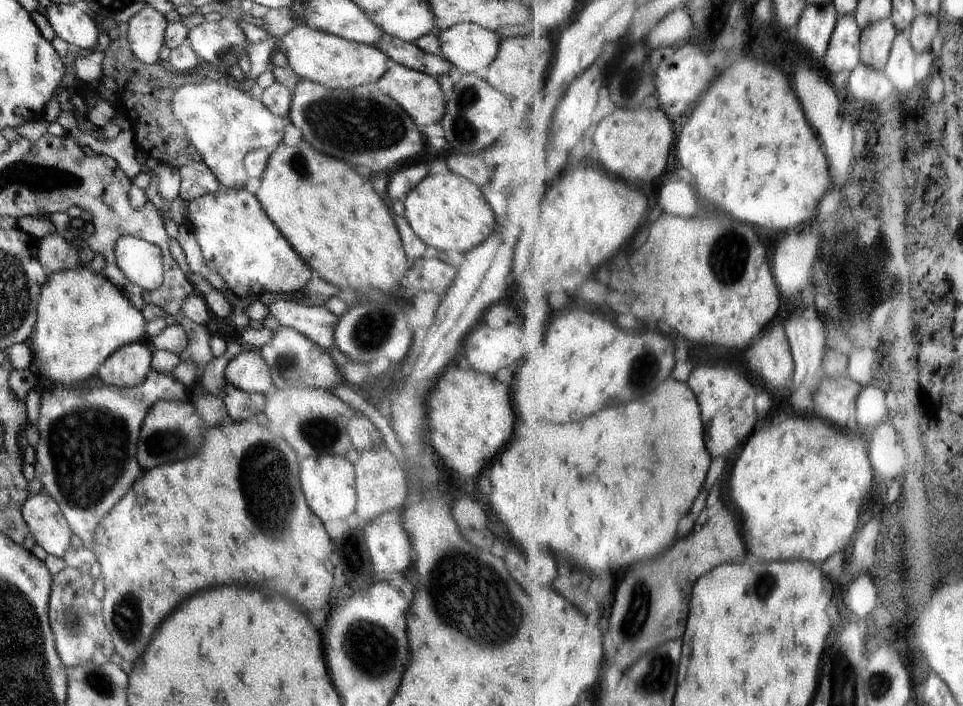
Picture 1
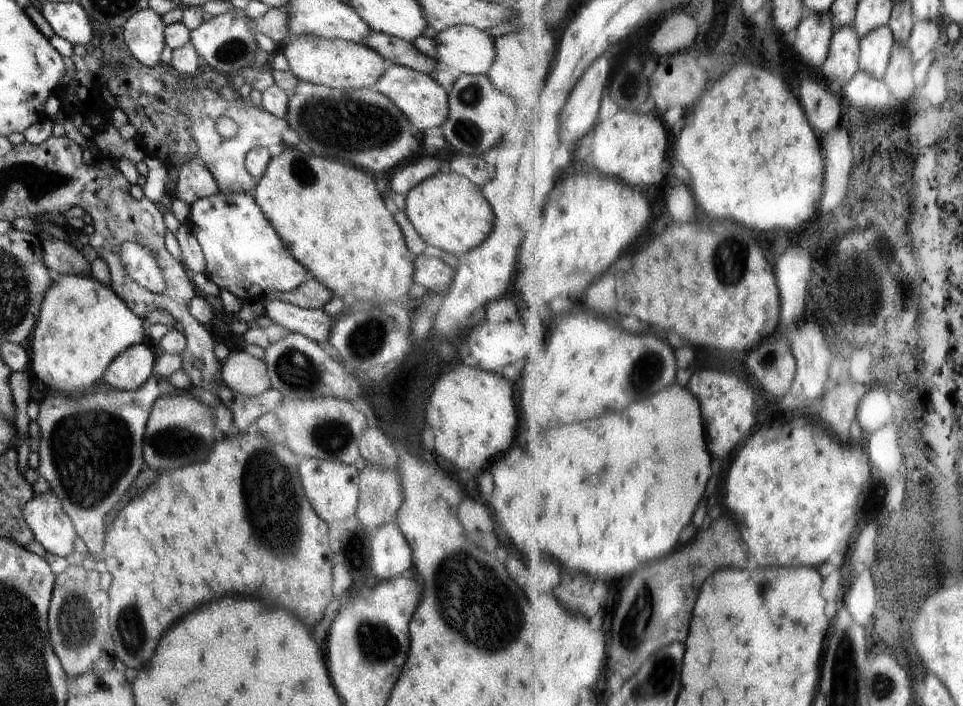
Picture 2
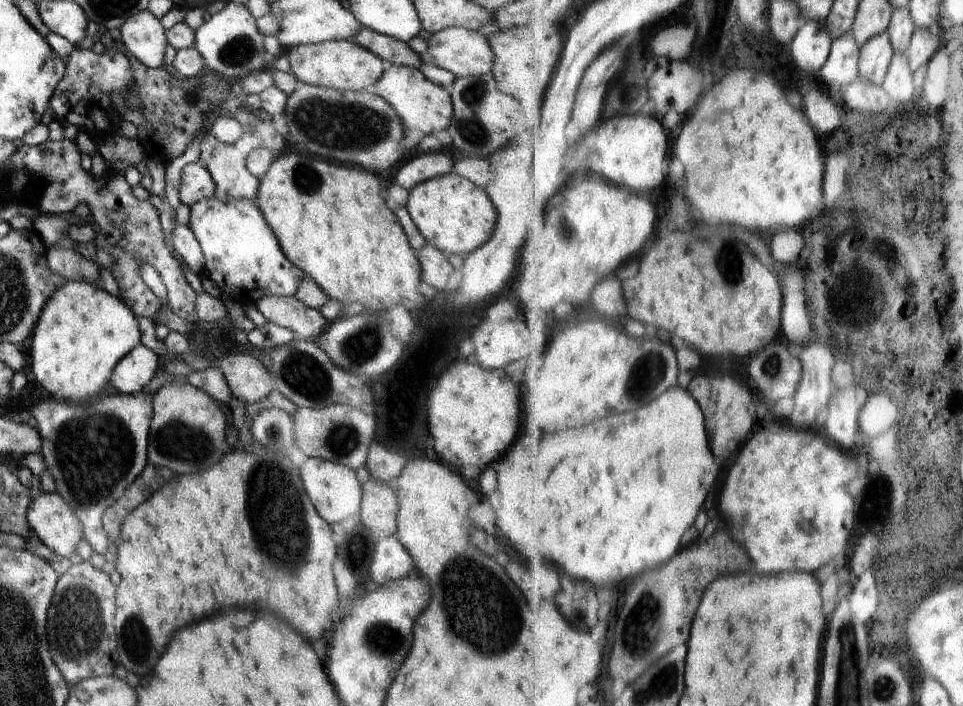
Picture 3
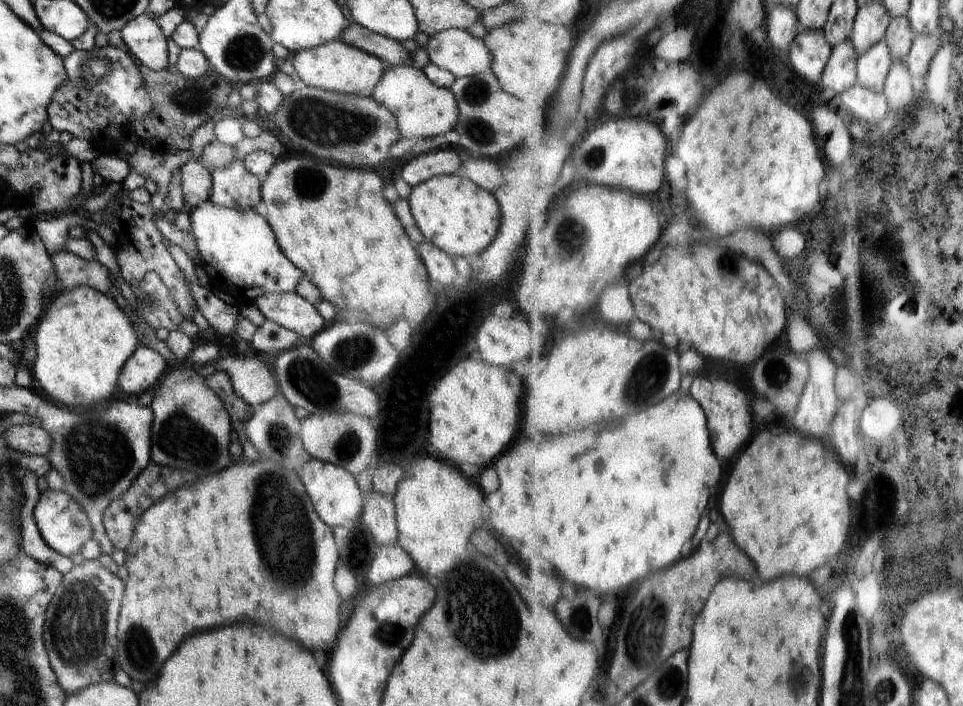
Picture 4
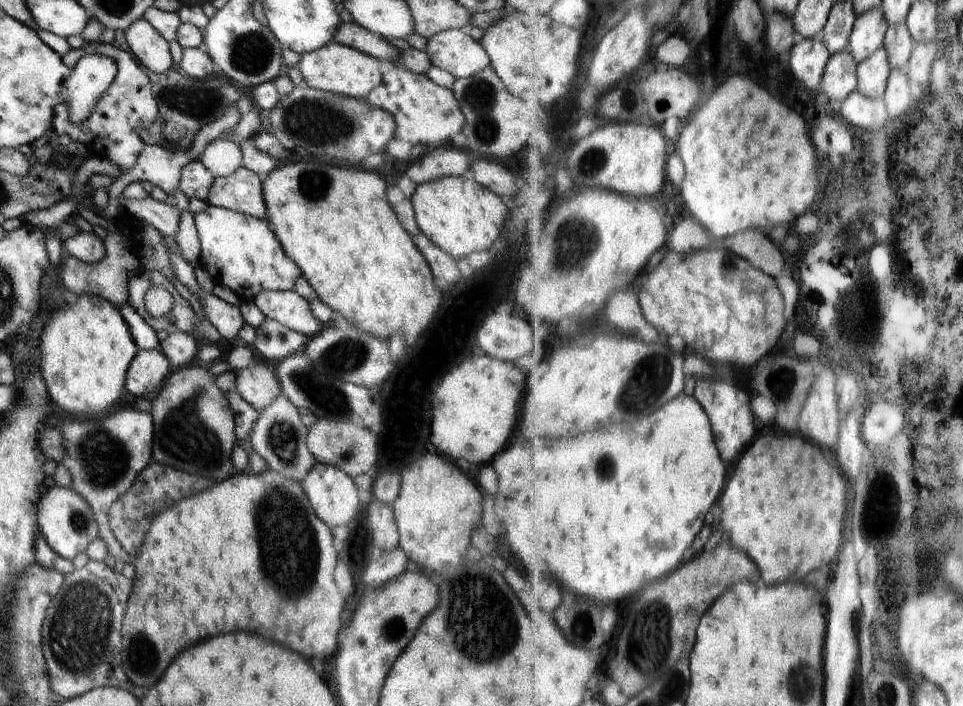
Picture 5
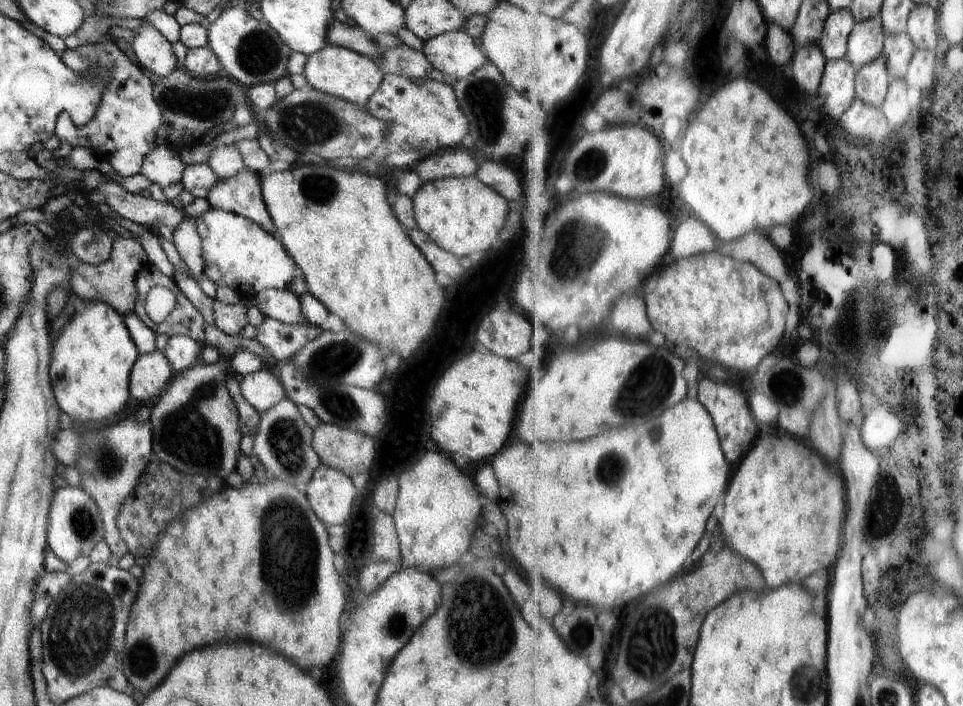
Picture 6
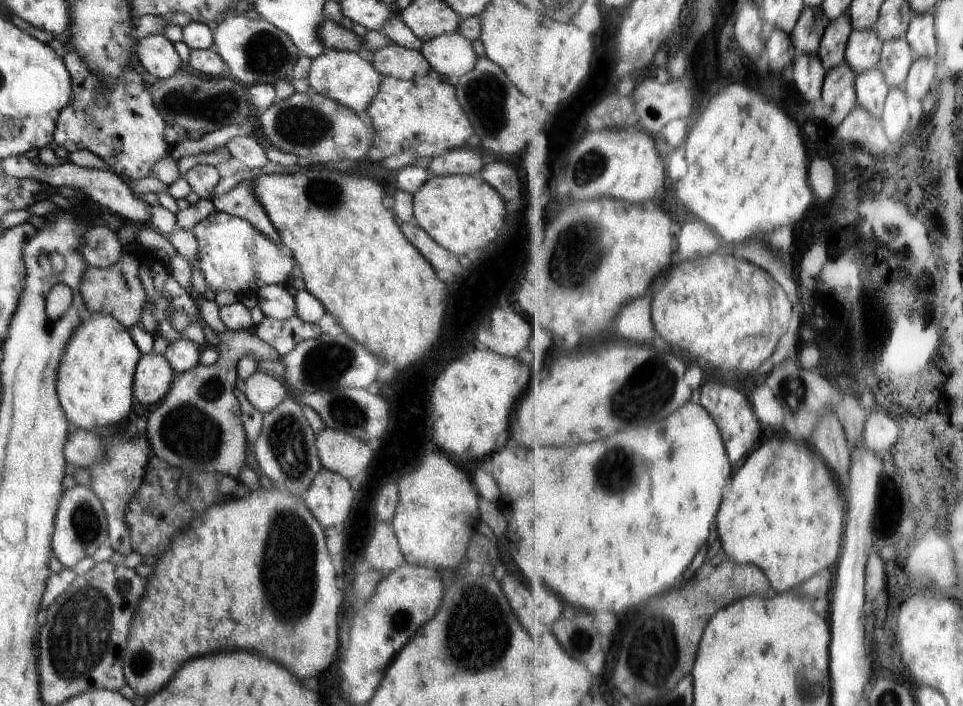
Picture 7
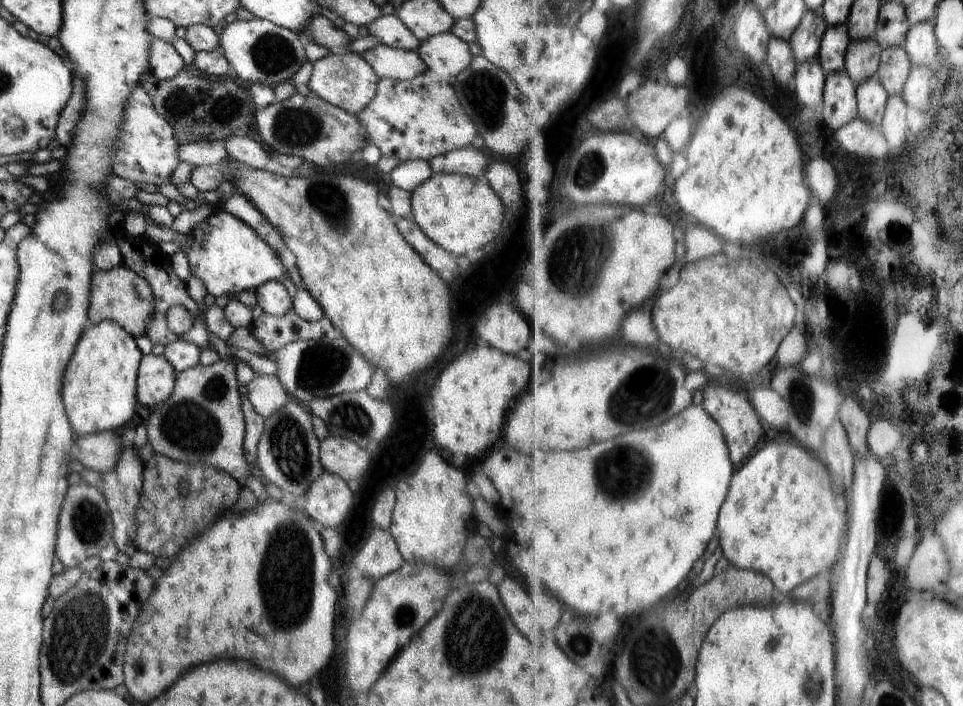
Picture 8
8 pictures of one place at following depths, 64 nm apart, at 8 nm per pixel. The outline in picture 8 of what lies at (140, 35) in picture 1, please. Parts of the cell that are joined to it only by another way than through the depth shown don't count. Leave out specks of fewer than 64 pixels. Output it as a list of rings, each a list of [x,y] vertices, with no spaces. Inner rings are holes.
[[[154,37],[148,46],[148,56],[150,56],[150,60],[148,60],[150,72],[160,80],[174,78],[186,65],[172,43],[157,37]]]

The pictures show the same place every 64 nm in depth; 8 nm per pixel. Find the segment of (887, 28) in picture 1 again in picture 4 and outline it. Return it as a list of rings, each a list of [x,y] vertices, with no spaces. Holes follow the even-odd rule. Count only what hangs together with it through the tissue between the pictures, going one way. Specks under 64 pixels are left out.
[[[888,42],[876,44],[859,58],[859,83],[874,92],[885,94],[890,66],[894,61]]]

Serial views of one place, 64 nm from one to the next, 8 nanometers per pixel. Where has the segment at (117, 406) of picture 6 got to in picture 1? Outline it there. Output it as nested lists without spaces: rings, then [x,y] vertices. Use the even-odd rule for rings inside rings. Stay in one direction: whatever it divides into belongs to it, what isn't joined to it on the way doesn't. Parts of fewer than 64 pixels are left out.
[[[86,247],[79,251],[79,256],[78,268],[49,273],[38,299],[37,320],[29,343],[33,354],[31,366],[38,376],[66,387],[76,386],[79,382],[96,376],[98,368],[116,350],[124,348],[127,344],[143,342],[147,337],[144,327],[146,320],[142,317],[142,313],[132,306],[132,302],[116,288],[115,284],[112,284],[111,280],[102,274],[97,274],[88,266],[95,252],[90,247]]]

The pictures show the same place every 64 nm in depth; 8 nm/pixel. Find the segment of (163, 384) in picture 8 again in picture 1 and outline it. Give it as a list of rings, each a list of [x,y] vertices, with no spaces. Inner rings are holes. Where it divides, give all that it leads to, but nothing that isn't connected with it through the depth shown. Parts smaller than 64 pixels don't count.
[[[134,342],[106,358],[106,362],[98,368],[97,375],[108,386],[136,388],[146,380],[151,362],[152,354],[146,343]]]

